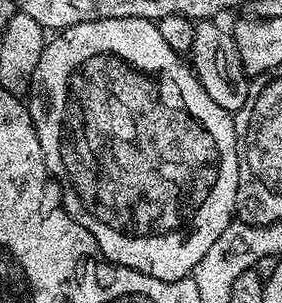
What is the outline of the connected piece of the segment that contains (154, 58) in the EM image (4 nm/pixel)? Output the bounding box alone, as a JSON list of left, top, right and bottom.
[27,19,243,283]

